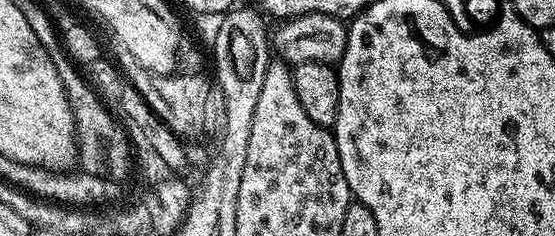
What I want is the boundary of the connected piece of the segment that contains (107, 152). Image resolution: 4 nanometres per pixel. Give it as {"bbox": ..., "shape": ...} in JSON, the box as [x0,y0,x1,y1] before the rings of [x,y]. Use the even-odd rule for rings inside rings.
{"bbox":[42,41,134,180],"shape":[[[63,41],[57,46],[52,46],[52,42],[44,42],[42,48],[48,46],[46,52],[50,60],[54,60],[54,68],[62,80],[62,88],[68,97],[68,104],[72,109],[72,115],[76,121],[76,141],[78,143],[78,162],[85,171],[92,172],[96,167],[96,154],[104,154],[104,166],[107,177],[113,180],[121,180],[128,174],[128,169],[134,166],[133,145],[129,141],[129,131],[123,126],[116,126],[112,119],[113,111],[105,106],[96,93],[91,81],[78,69],[75,62],[69,58],[64,51]]]}

